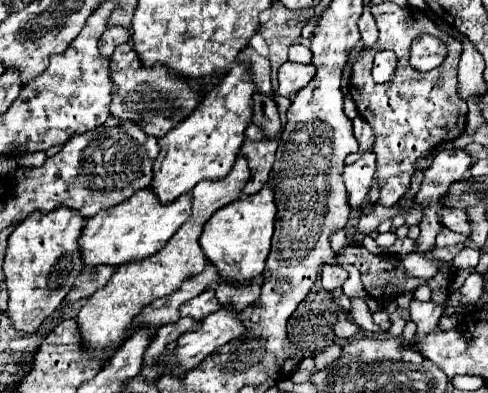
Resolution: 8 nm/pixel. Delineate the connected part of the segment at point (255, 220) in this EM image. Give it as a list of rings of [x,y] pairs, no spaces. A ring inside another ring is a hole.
[[[270,186],[260,190],[260,194],[236,200],[220,208],[210,222],[204,226],[200,236],[200,246],[210,264],[216,266],[220,278],[234,286],[248,286],[252,278],[264,272],[264,262],[270,252],[272,226],[276,218],[276,206]]]

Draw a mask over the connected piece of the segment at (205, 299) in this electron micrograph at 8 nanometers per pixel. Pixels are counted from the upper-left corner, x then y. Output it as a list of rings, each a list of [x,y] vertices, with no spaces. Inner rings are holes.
[[[210,286],[202,294],[198,294],[196,298],[182,304],[180,306],[180,316],[190,316],[194,320],[204,320],[208,314],[216,312],[218,308],[220,308],[220,304],[218,304],[218,300],[214,296],[214,286]]]

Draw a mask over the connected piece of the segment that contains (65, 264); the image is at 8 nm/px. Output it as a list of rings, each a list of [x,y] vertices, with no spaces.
[[[66,206],[52,214],[30,214],[8,236],[4,274],[8,286],[8,318],[22,334],[32,334],[60,306],[70,292],[76,276],[84,268],[78,248],[78,236],[84,228],[84,218]]]

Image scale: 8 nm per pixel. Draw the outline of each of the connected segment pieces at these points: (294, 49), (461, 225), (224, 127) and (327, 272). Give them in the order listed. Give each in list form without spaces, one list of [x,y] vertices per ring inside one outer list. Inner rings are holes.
[[[292,44],[290,46],[290,52],[288,52],[288,60],[290,62],[310,64],[310,58],[312,58],[312,52],[308,50],[308,46],[302,46],[302,44]]]
[[[442,208],[440,210],[440,222],[450,228],[452,232],[468,234],[468,220],[464,218],[464,210],[460,208]]]
[[[234,64],[224,80],[204,96],[196,108],[196,114],[188,116],[188,120],[180,122],[158,140],[160,156],[154,162],[152,190],[162,204],[170,204],[182,194],[190,192],[200,180],[218,180],[230,174],[246,138],[244,130],[252,118],[254,88],[256,86],[246,64]]]
[[[324,266],[320,278],[322,278],[324,290],[332,292],[332,290],[336,290],[336,288],[342,288],[344,280],[348,278],[348,272],[346,272],[342,266]]]

